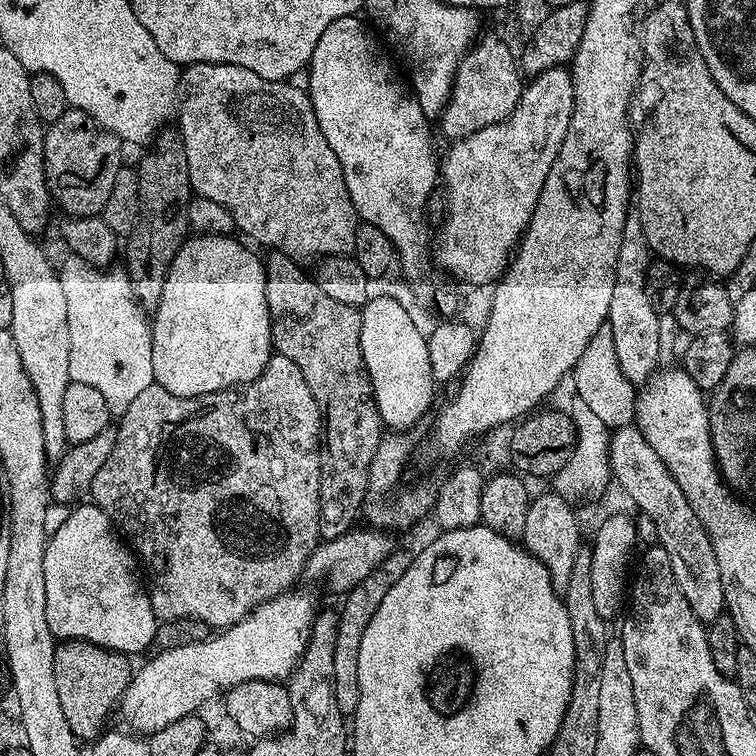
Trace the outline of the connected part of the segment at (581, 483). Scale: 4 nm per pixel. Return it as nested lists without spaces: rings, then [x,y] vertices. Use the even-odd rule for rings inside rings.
[[[566,378],[552,391],[550,404],[553,409],[566,410],[576,428],[576,445],[573,453],[566,457],[564,465],[555,472],[554,488],[569,502],[577,502],[576,500],[582,499],[583,496],[592,496],[595,492],[602,491],[612,480],[612,467],[608,457],[610,428],[586,406],[571,379]]]

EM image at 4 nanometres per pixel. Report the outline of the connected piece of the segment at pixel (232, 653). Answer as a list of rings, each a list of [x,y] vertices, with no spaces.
[[[289,590],[280,593],[272,600],[259,604],[250,615],[232,624],[226,629],[209,635],[202,642],[190,642],[190,646],[174,646],[174,650],[160,650],[153,660],[137,667],[132,673],[132,680],[126,686],[125,694],[118,705],[118,712],[124,715],[129,729],[140,734],[151,734],[162,730],[170,722],[199,713],[206,703],[217,699],[228,689],[245,684],[251,680],[284,682],[296,671],[300,659],[308,645],[312,633],[312,624],[318,615],[318,607],[304,592]]]

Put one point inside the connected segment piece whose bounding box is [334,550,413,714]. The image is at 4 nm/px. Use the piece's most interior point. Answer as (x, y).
(361, 602)

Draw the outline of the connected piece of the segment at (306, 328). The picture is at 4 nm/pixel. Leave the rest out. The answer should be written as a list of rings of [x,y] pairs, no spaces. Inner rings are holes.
[[[272,250],[267,255],[264,260],[264,273],[266,302],[272,319],[272,347],[279,355],[290,358],[290,362],[294,362],[298,370],[302,370],[302,378],[306,378],[306,387],[310,390],[310,394],[314,394],[314,402],[318,402],[318,410],[322,417],[320,535],[325,541],[332,540],[351,531],[357,523],[356,516],[358,520],[361,515],[364,502],[368,498],[370,466],[374,462],[374,454],[378,454],[382,435],[370,374],[362,358],[361,309],[346,306],[346,302],[329,298],[322,291],[322,286],[316,284],[315,279],[304,280],[303,274],[300,273],[301,265],[285,252]]]

